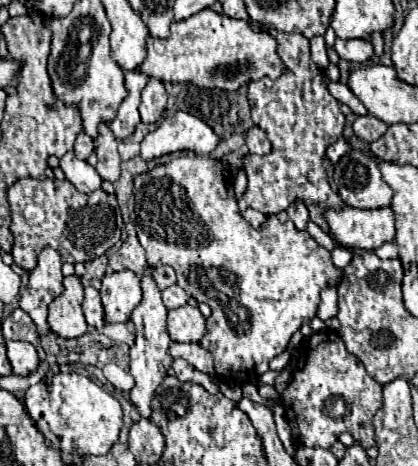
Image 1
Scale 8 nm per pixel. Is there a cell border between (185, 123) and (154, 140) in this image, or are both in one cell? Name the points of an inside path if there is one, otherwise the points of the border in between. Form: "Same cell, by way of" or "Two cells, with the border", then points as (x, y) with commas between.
Same cell, by way of (183, 120)

